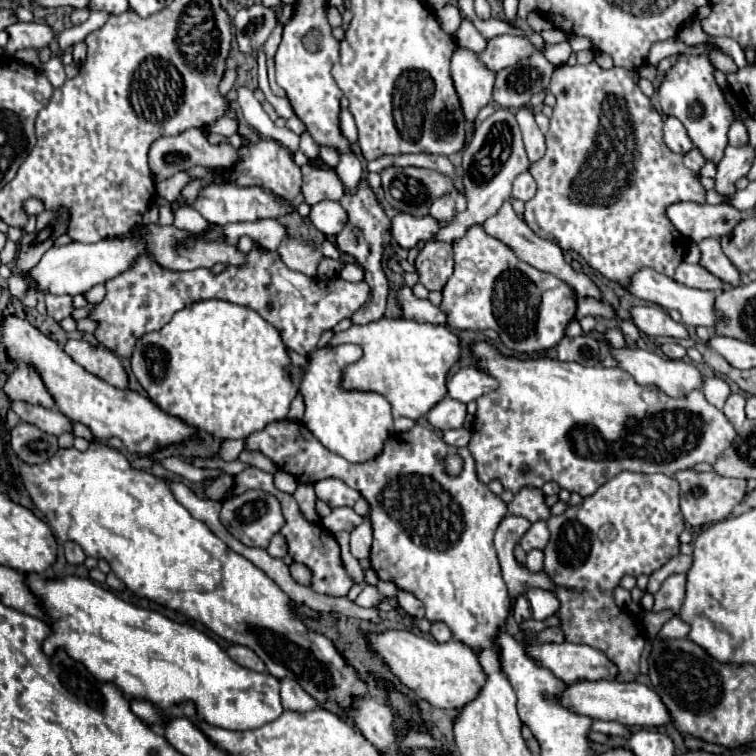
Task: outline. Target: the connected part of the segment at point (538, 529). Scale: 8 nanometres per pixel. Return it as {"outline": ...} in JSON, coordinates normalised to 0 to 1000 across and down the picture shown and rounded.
{"outline":[[[709,689],[709,692],[704,692],[704,697],[696,702],[696,708],[690,710],[688,724],[690,724],[696,731],[704,729],[704,726],[720,726],[725,710],[728,710],[728,705],[725,705],[725,697],[722,697],[722,689]]]}

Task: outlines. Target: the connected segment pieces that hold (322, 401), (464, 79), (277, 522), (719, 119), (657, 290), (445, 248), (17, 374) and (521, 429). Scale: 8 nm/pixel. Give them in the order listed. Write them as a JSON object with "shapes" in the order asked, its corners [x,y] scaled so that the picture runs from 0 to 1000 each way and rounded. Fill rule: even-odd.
{"shapes":[[[[447,456],[426,459],[410,467],[410,480],[402,485],[399,496],[399,525],[405,533],[405,546],[399,562],[439,599],[455,604],[463,612],[484,612],[505,597],[505,589],[516,573],[521,573],[516,533],[500,520],[455,517],[450,512],[450,499],[458,483],[471,480],[479,472],[474,456]]],[[[603,65],[598,73],[598,104],[611,136],[616,160],[627,160],[632,147],[651,134],[653,97],[622,65]]],[[[331,647],[317,655],[307,655],[307,657],[296,660],[294,673],[291,673],[291,689],[323,721],[347,724],[347,726],[352,726],[352,721],[357,718],[357,710],[362,705],[368,705],[376,694],[376,684],[373,684],[368,660],[347,647]]],[[[899,73],[897,83],[881,94],[881,104],[873,112],[870,126],[873,126],[876,147],[881,152],[897,155],[905,163],[918,194],[926,197],[931,210],[950,216],[955,210],[958,194],[963,192],[960,176],[971,160],[971,149],[963,142],[963,136],[958,134],[958,123],[947,112],[942,94],[944,94],[944,89],[937,81],[937,75],[931,75],[931,73],[923,73],[923,75]]],[[[847,356],[836,366],[836,372],[831,377],[831,385],[836,390],[847,393],[847,396],[870,401],[878,409],[894,409],[894,411],[899,411],[902,427],[910,430],[910,433],[923,433],[923,430],[944,433],[944,430],[960,425],[960,419],[950,417],[950,411],[944,409],[944,398],[947,398],[947,388],[944,385],[929,385],[929,382],[915,382],[915,380],[907,380],[907,377],[899,377],[899,374],[894,374],[886,366],[881,366],[876,361],[868,361],[865,356]]],[[[585,319],[563,321],[563,327],[553,335],[548,345],[548,356],[553,361],[556,374],[566,385],[582,385],[590,377],[595,361],[601,358],[598,324]]],[[[24,483],[8,501],[5,520],[13,530],[32,530],[69,541],[71,525],[63,520],[53,493],[42,483]]],[[[627,451],[622,456],[622,467],[624,467],[624,483],[630,488],[638,488],[640,493],[648,493],[648,499],[653,499],[659,504],[659,515],[651,517],[651,520],[643,520],[638,525],[630,528],[630,565],[624,565],[624,581],[622,581],[622,599],[630,610],[630,628],[638,639],[648,639],[651,634],[659,634],[667,647],[675,647],[680,655],[693,644],[717,644],[720,639],[725,636],[735,636],[741,642],[741,647],[749,647],[754,652],[765,652],[767,657],[780,657],[788,652],[788,647],[796,642],[796,634],[810,634],[815,631],[820,623],[841,623],[841,626],[878,626],[878,628],[892,628],[902,620],[913,620],[918,618],[921,612],[944,612],[947,604],[974,581],[974,570],[971,565],[966,562],[966,557],[958,552],[958,546],[952,541],[947,541],[944,536],[939,536],[934,530],[934,525],[929,522],[929,517],[915,517],[913,522],[907,525],[899,525],[899,528],[886,528],[881,525],[873,515],[868,512],[849,512],[844,509],[825,488],[820,485],[796,485],[796,483],[788,483],[788,485],[772,485],[772,483],[765,483],[765,480],[746,480],[746,478],[738,478],[738,475],[728,475],[728,472],[706,472],[706,475],[683,475],[683,472],[675,472],[675,470],[667,470],[661,467],[653,456],[648,456],[646,451]],[[852,552],[862,552],[862,560],[860,562],[847,562],[844,557],[852,554]]]]}

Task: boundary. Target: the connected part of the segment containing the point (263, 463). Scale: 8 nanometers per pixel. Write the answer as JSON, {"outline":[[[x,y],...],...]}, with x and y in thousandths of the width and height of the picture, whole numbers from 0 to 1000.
{"outline":[[[323,594],[317,599],[317,610],[328,612],[333,618],[341,618],[341,620],[347,620],[352,626],[365,626],[368,623],[368,615],[357,604],[352,604],[349,599],[344,599],[344,597],[328,597],[328,594]]]}

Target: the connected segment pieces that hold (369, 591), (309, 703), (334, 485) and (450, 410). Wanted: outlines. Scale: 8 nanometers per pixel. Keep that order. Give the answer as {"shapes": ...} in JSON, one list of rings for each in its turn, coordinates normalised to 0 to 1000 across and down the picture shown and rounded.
{"shapes":[[[[481,776],[479,779],[479,784],[474,787],[474,792],[471,792],[471,798],[476,800],[476,803],[497,803],[500,798],[505,798],[505,795],[511,795],[511,790],[500,782],[500,776]]],[[[373,898],[373,933],[384,940],[410,940],[421,938],[421,930],[389,901],[389,898]]],[[[426,634],[415,639],[418,657],[434,665],[437,671],[452,671],[452,668],[468,668],[476,660],[476,652],[466,644],[460,644],[450,634]]],[[[587,525],[585,530],[579,530],[577,538],[571,538],[563,549],[566,560],[574,567],[585,567],[585,570],[611,565],[614,552],[616,552],[616,536],[595,528],[595,525]]]]}

